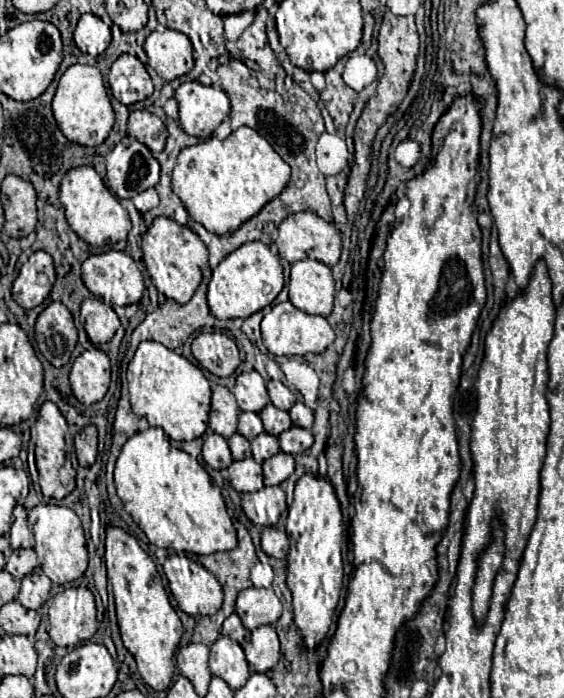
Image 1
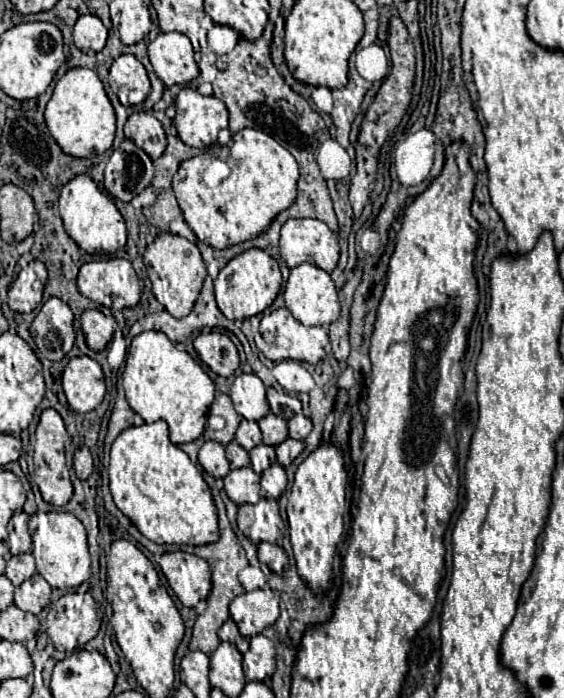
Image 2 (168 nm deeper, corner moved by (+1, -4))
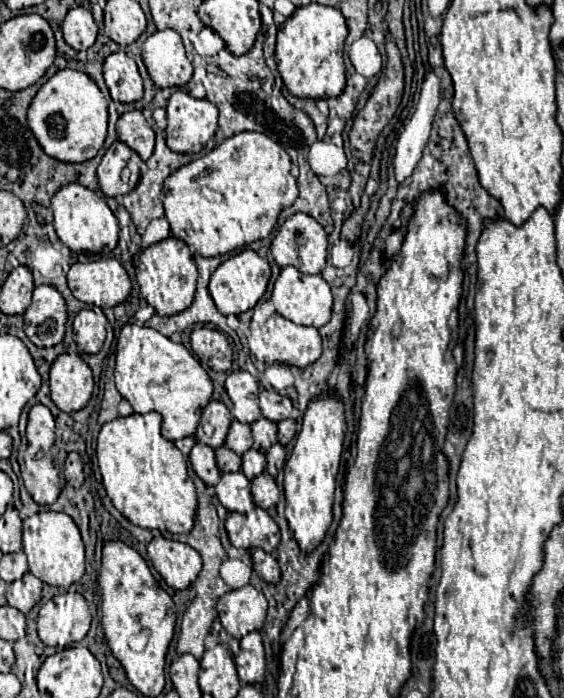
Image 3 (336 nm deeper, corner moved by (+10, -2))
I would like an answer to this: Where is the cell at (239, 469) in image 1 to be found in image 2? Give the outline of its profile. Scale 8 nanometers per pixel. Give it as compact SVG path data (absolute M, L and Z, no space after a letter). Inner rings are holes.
M247 466L239 470L231 470L225 476L225 492L237 504L255 504L261 500L259 476Z

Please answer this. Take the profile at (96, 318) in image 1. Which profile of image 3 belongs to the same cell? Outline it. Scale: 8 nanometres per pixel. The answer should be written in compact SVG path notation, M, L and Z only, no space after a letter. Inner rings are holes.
M84 308L74 318L76 344L80 352L98 354L106 338L106 316L100 308Z

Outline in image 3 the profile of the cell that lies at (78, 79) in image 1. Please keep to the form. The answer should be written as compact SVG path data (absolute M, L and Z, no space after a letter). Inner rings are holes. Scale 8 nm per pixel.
M58 70L34 96L28 108L28 124L48 156L62 162L86 162L102 148L108 128L108 102L100 88L78 70Z

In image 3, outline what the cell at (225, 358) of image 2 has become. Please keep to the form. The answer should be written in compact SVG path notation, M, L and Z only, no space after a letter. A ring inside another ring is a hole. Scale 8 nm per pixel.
M206 326L194 328L190 334L190 346L194 354L216 372L228 372L232 366L232 348L220 330Z

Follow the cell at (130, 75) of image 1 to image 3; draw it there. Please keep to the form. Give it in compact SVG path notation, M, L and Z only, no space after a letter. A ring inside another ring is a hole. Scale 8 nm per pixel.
M114 52L104 60L104 80L114 102L138 102L144 94L138 66L126 52Z

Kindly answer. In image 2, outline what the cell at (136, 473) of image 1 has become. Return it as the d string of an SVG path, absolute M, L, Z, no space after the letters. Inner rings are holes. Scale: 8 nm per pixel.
M163 420L123 430L111 446L111 494L117 508L155 544L205 546L219 538L211 488L189 456L167 436Z

